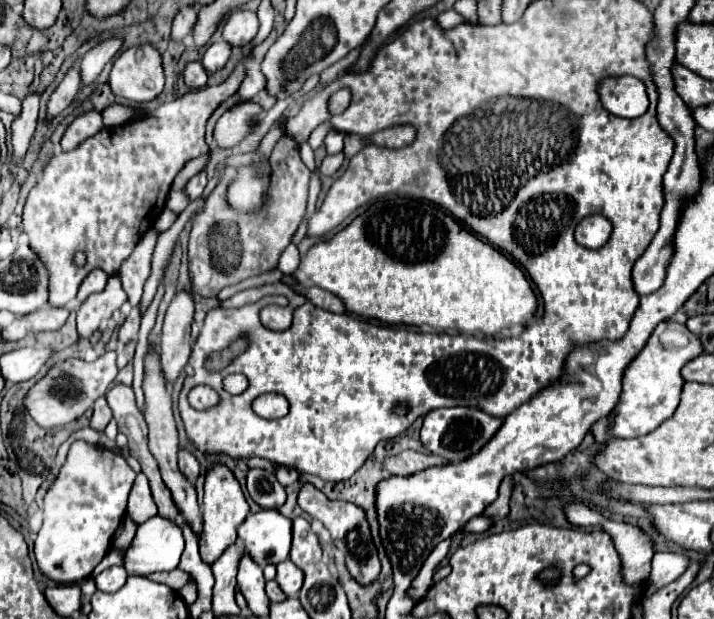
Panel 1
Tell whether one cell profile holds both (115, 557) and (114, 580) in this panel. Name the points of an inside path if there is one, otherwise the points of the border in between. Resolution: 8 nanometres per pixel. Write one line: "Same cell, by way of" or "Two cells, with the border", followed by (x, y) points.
Two cells, with the border (94, 577), (98, 576), (100, 572), (104, 572), (104, 570), (110, 568), (110, 566), (122, 566)

